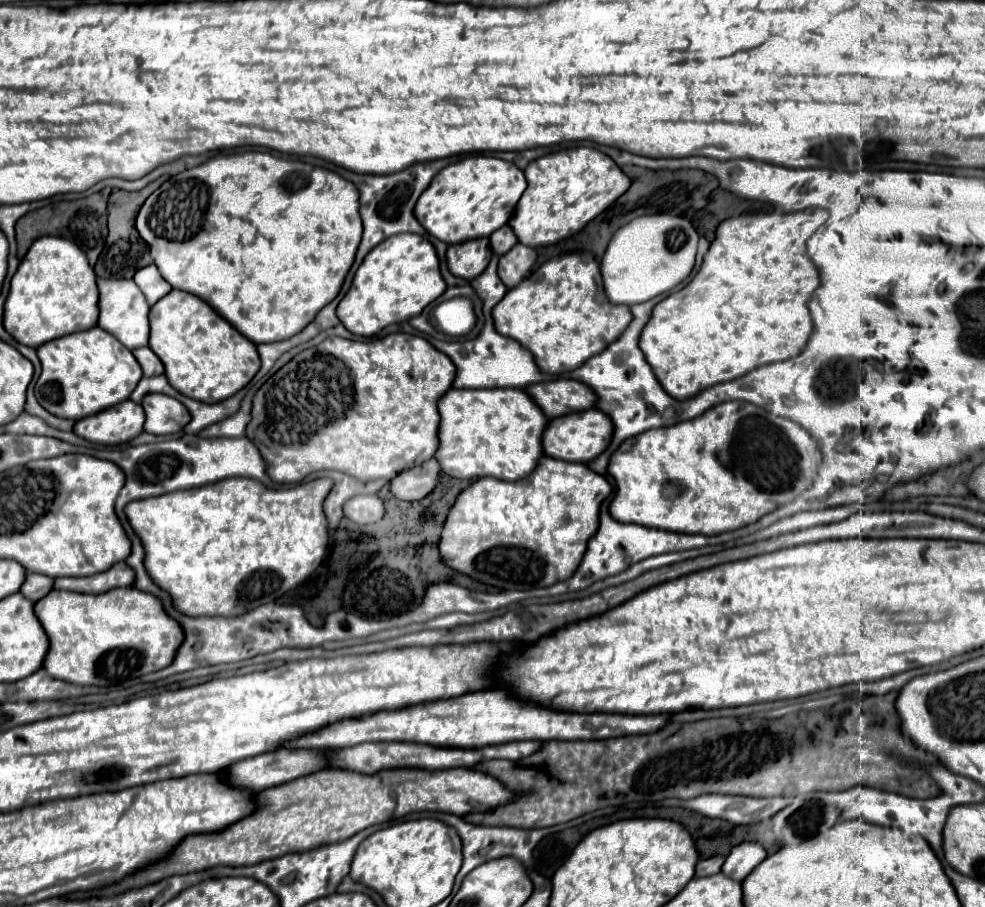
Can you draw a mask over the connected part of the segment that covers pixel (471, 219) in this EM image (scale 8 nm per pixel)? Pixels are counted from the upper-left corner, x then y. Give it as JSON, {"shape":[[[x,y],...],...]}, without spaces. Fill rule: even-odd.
{"shape":[[[468,156],[436,174],[416,202],[416,218],[430,236],[446,244],[484,238],[510,220],[524,190],[524,172],[512,162],[492,156]]]}

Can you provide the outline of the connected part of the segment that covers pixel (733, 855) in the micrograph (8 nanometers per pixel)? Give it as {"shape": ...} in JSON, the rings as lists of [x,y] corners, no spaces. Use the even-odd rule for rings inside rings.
{"shape":[[[742,842],[732,848],[722,866],[722,872],[732,880],[742,882],[764,858],[766,850],[758,842]]]}

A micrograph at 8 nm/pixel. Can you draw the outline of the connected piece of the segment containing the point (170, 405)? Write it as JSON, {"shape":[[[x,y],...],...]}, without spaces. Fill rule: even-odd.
{"shape":[[[148,394],[142,406],[146,412],[144,430],[150,434],[176,434],[190,422],[190,412],[172,396]]]}

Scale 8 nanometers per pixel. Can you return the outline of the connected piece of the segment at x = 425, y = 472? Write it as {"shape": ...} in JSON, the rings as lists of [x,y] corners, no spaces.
{"shape":[[[430,458],[428,462],[412,470],[400,472],[390,482],[390,492],[400,500],[416,502],[416,500],[426,498],[434,490],[438,478],[440,478],[440,464],[436,458]]]}

